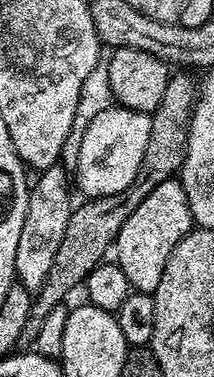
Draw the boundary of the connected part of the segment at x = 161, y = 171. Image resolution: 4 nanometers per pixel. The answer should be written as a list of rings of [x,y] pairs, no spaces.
[[[176,70],[169,75],[166,82],[166,94],[162,94],[162,102],[150,113],[150,142],[146,142],[146,154],[142,154],[140,172],[130,182],[125,192],[85,199],[85,204],[77,203],[72,209],[72,217],[66,226],[66,234],[62,234],[62,246],[58,246],[58,255],[54,257],[54,266],[50,266],[50,274],[46,274],[46,282],[33,295],[30,312],[27,314],[26,326],[22,329],[19,347],[31,349],[36,343],[38,334],[44,325],[45,317],[54,306],[65,303],[67,292],[79,289],[87,280],[89,272],[96,269],[97,264],[109,255],[116,235],[122,230],[126,218],[132,211],[162,182],[173,179],[184,165],[184,155],[188,145],[188,127],[192,121],[192,110],[196,106],[198,80],[195,75],[184,70]]]

